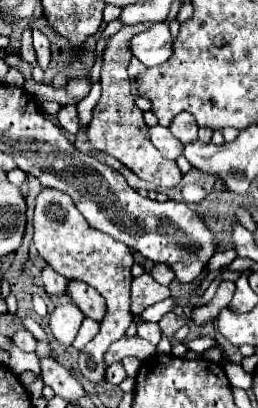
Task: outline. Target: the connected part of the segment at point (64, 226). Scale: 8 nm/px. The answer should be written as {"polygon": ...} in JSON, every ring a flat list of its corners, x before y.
{"polygon":[[41,189,41,193,35,197,35,217,33,217,33,243,39,251,39,255,53,267,57,273,61,273,65,279,79,279,97,289,107,305,107,313,101,321,101,329,97,337,85,345,85,349,79,353,79,369,81,373,91,381,101,381,105,377,105,363,103,353,107,347,121,339,125,329,131,325,131,309,129,309,129,287,133,281,131,267,135,263,135,257,131,249,109,237,107,233,101,233,93,229,85,217,81,217,79,209,73,205,73,199,59,189]]}

